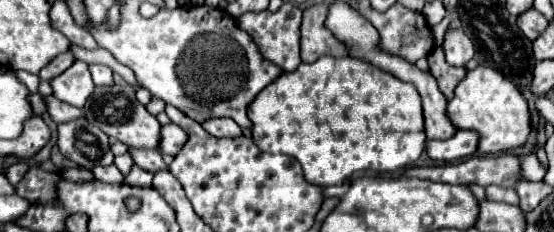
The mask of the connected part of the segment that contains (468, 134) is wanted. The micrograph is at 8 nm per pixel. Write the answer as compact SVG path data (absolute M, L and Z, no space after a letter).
M455 131L453 137L443 141L425 141L425 151L431 161L455 161L465 159L477 153L477 139L475 131Z

